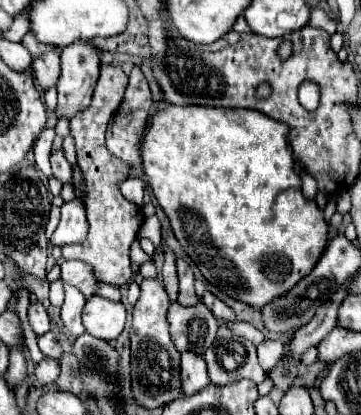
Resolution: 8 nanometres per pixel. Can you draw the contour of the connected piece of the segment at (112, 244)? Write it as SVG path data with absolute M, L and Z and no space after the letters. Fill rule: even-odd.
M104 63L100 67L100 79L96 83L92 103L84 111L76 113L70 119L72 127L72 137L76 139L76 153L78 153L78 167L82 169L84 175L84 187L86 187L86 199L84 199L84 209L86 209L86 219L88 219L88 237L82 243L68 243L62 245L62 257L64 259L78 259L86 261L102 275L104 283L110 285L126 285L132 279L132 261L130 261L130 245L138 235L138 229L144 221L144 211L142 207L126 201L122 193L118 191L116 183L126 179L130 175L130 165L124 163L122 159L114 157L104 143L104 133L108 127L110 117L118 109L124 91L128 85L128 75L122 71L122 67L108 65Z

